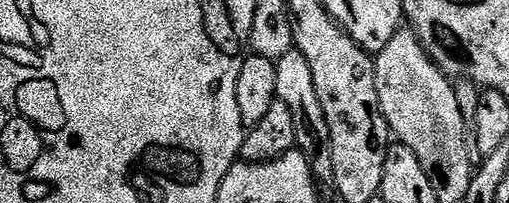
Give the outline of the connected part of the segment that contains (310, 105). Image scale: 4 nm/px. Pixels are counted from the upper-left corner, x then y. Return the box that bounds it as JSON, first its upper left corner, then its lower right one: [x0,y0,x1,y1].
[275,49,333,183]

